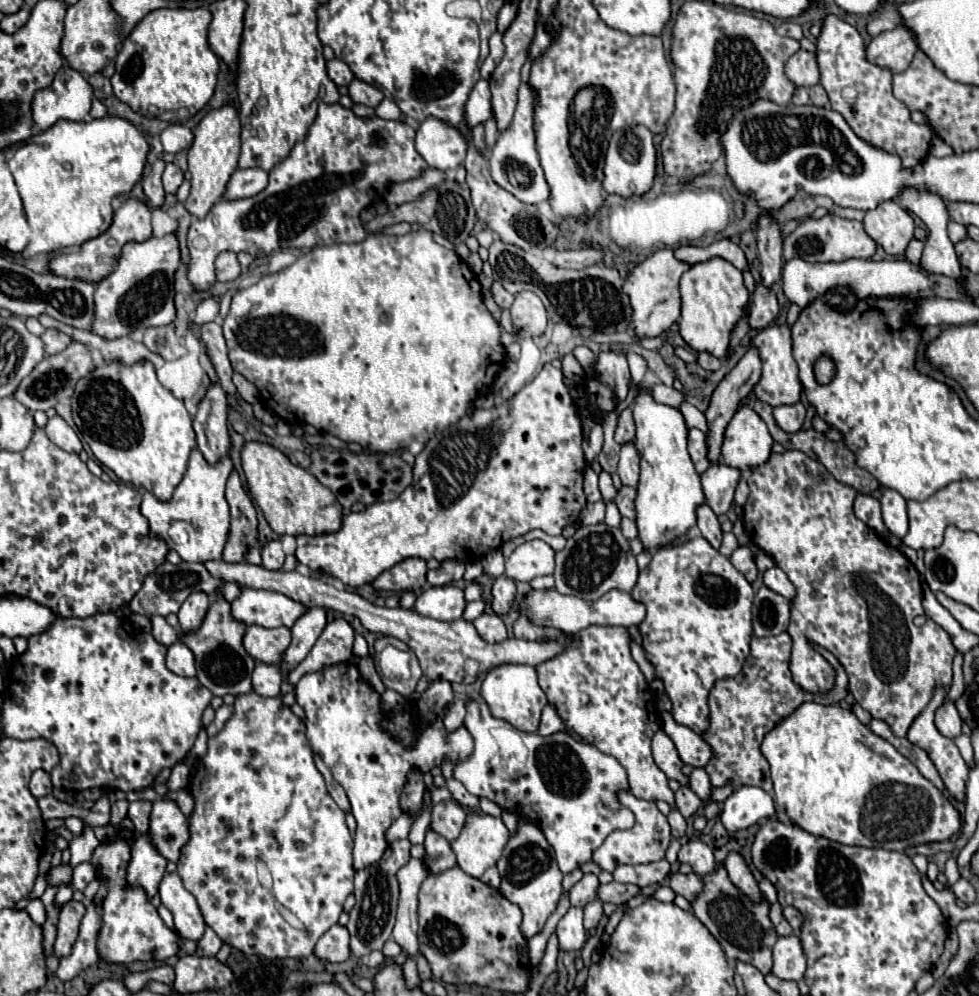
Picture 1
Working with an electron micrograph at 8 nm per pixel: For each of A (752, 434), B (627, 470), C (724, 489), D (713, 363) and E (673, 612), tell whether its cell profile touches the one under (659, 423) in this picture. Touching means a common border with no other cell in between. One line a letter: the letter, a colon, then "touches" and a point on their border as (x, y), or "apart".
A: apart
B: touches (639, 463)
C: touches (701, 488)
D: apart
E: touches (660, 548)

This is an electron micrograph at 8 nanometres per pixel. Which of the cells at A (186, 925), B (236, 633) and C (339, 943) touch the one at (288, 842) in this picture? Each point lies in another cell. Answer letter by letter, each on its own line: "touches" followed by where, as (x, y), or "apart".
A: touches (192, 896)
B: touches (243, 694)
C: touches (322, 935)

